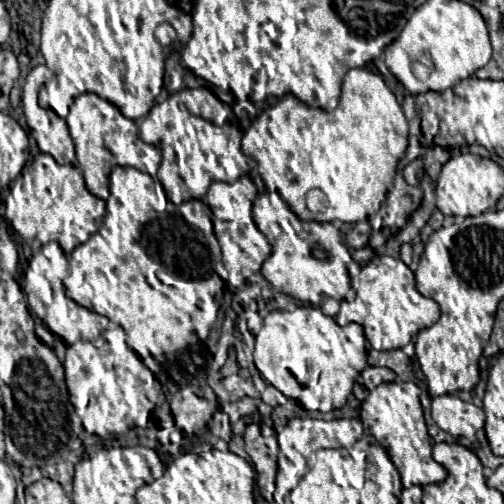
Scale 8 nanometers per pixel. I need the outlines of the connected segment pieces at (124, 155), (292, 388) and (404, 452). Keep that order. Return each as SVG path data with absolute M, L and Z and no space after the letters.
M85 92L75 98L67 116L67 126L75 145L75 161L83 168L87 190L93 196L103 200L109 198L109 176L115 166L133 166L141 172L155 176L161 162L161 150L145 144L139 138L135 122L125 118L111 102L101 100L97 94Z
M298 306L291 312L277 310L265 316L263 328L257 334L255 366L261 376L287 398L294 399L306 410L326 413L346 404L352 393L355 378L367 366L366 346L364 330L359 324L352 322L343 328L331 316L325 316L318 307Z
M413 382L379 384L363 400L359 418L365 432L373 436L387 450L391 462L401 472L403 488L409 488L415 484L425 486L425 484L441 482L447 477L443 466L433 462L427 424L423 420L423 410L419 404L419 388Z

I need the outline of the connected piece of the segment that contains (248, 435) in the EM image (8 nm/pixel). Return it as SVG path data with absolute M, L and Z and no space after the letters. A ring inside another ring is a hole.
M251 422L243 438L245 438L245 452L251 456L251 462L257 472L259 492L263 498L273 500L279 452L276 432L262 422ZM259 424L262 425L259 426Z

